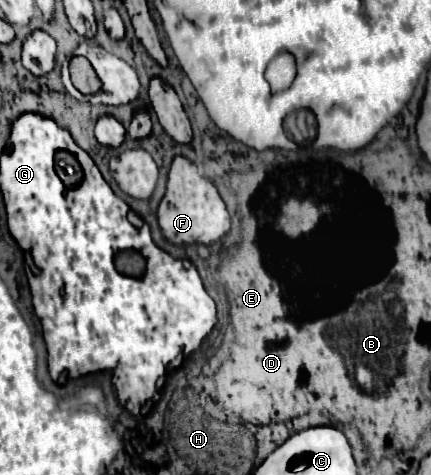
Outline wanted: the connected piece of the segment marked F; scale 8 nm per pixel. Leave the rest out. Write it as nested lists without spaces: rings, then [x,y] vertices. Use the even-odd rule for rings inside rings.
[[[176,156],[172,162],[168,190],[158,208],[158,226],[162,230],[162,236],[170,244],[178,244],[178,246],[182,244],[212,246],[216,240],[220,240],[230,232],[230,216],[216,186],[204,180],[188,158]]]

